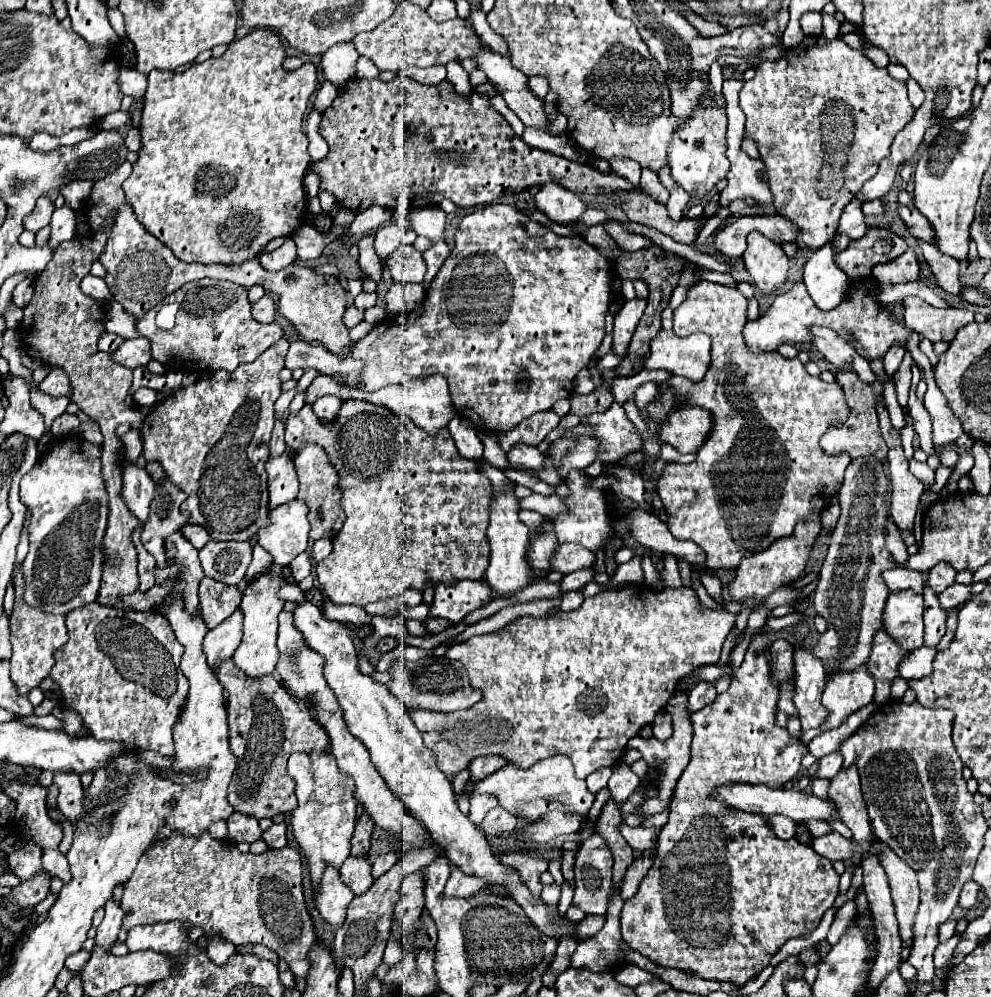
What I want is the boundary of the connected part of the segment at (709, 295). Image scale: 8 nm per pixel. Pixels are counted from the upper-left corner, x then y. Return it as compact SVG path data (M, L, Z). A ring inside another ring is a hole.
M700 280L690 288L688 298L674 310L674 332L678 336L690 336L704 332L712 338L712 362L702 382L690 382L680 376L672 376L658 384L658 392L670 390L678 400L700 406L712 414L712 432L696 452L696 460L690 464L670 462L664 466L658 478L658 494L666 510L666 524L674 538L696 542L708 556L712 570L736 568L744 556L752 556L768 548L774 540L790 536L800 520L812 514L820 514L830 506L832 496L844 482L844 470L850 464L850 456L826 454L818 440L830 428L844 424L850 416L850 408L844 400L844 390L838 382L824 382L818 376L810 376L798 358L784 358L774 352L752 352L744 342L744 324L748 300L736 290L722 284ZM738 460L748 462L746 472L740 472ZM768 462L780 464L770 468Z

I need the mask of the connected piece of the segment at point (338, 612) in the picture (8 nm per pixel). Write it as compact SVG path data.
M324 602L322 612L328 620L336 620L342 624L368 624L370 622L370 614L366 614L364 608L360 606L338 606L332 602Z

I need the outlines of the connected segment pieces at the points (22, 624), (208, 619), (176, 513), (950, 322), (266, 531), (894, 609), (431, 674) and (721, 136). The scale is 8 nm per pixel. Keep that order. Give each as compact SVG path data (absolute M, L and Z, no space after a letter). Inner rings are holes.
M20 568L14 574L14 588L16 588L16 604L14 612L10 616L10 644L12 644L12 658L10 658L10 678L18 686L20 694L28 694L32 688L36 688L50 672L54 664L54 650L60 648L68 640L68 632L64 626L64 616L54 616L40 612L32 606L28 606L22 600L22 574Z
M202 578L200 582L200 612L208 630L216 628L240 606L240 592L236 586L220 584L212 578Z
M168 478L162 482L162 486L156 486L152 512L142 532L142 544L156 558L158 566L170 564L164 554L164 540L188 522L188 516L180 512L182 500L184 500L184 494Z
M916 296L902 300L906 308L906 324L924 338L952 342L956 332L974 320L970 308L934 308Z
M292 500L288 504L282 504L282 506L270 510L270 514L268 514L270 524L262 526L258 530L258 544L274 558L276 564L288 566L294 560L294 556L298 556L300 552L306 550L306 546L308 546L308 530L310 530L310 524L308 524L306 516L308 516L308 508L300 500Z
M892 592L884 608L884 628L906 650L922 646L922 596L916 592Z
M396 656L388 666L390 682L386 688L396 694L396 698L408 708L408 710L430 710L430 712L458 712L472 708L480 700L480 692L476 692L468 676L464 672L464 666L456 660L448 660L444 656L428 656L416 662L406 662L402 656ZM404 662L404 666L402 666Z
M716 104L712 108L694 112L690 120L676 128L672 136L672 144L668 148L668 166L672 170L672 178L690 194L690 196L706 196L718 180L728 174L730 162L726 158L726 112Z

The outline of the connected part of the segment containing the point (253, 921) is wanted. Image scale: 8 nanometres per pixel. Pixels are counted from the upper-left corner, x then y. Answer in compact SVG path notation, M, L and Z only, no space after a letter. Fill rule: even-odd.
M204 832L204 836L172 836L172 840L168 844L160 844L156 848L150 848L138 862L134 874L130 876L130 880L124 884L124 896L122 896L122 902L120 902L120 908L124 910L124 920L122 920L122 930L130 930L138 924L156 924L156 922L184 922L188 924L190 928L198 926L204 930L204 936L210 940L212 936L220 936L222 940L226 942L232 942L234 946L246 946L246 944L262 944L266 948L270 948L272 952L278 954L278 958L286 960L286 964L290 966L292 974L296 978L306 978L308 976L308 970L310 970L310 958L308 958L308 952L312 950L312 946L316 944L316 936L314 936L314 926L312 926L312 920L308 916L308 910L306 910L306 904L304 904L304 894L302 894L302 858L298 854L298 850L286 846L286 848L280 848L280 850L266 850L262 854L244 854L236 848L234 842L230 840L216 840L212 838L208 832Z

